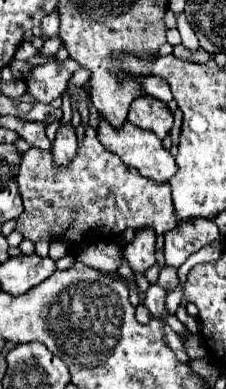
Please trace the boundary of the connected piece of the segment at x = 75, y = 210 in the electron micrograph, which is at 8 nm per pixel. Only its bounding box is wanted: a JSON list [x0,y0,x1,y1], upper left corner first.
[17,127,177,247]

